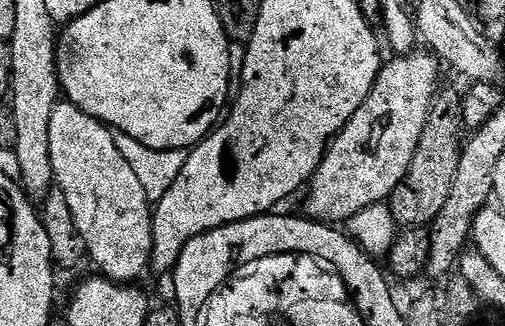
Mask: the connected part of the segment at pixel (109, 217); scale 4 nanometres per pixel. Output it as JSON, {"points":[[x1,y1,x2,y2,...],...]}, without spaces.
{"points":[[59,103,51,115,51,167,56,192,67,199,71,219,85,244,88,260,98,265,108,280,118,283,137,283,145,272,150,272,153,259,153,209,147,191,139,183,135,170,115,147,114,130,87,115,79,107]]}

